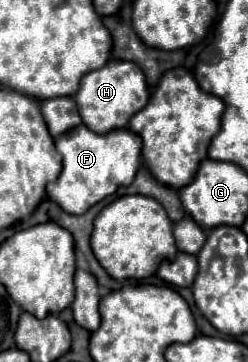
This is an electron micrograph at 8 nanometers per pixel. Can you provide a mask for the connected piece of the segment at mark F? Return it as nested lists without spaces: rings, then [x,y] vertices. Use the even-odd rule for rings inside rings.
[[[77,125],[55,139],[57,151],[63,155],[63,171],[57,181],[47,185],[47,195],[63,211],[81,215],[95,203],[113,195],[119,187],[133,183],[141,161],[141,137],[129,129],[115,129],[105,135],[91,131],[87,125]]]

